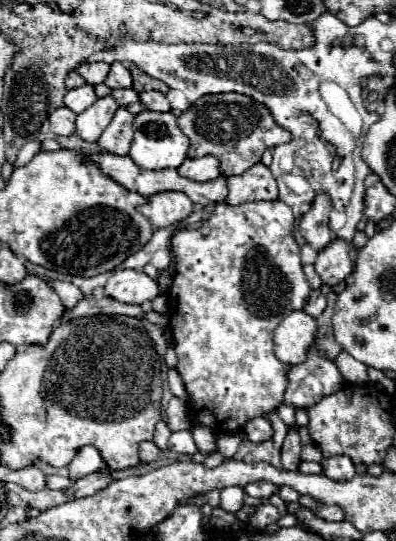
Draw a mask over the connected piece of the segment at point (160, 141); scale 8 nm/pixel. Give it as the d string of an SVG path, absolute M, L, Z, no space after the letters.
M145 111L135 115L133 121L135 139L131 143L129 157L145 169L169 169L179 167L187 159L189 151L189 139L177 125L177 117L173 113L157 113L157 111Z

